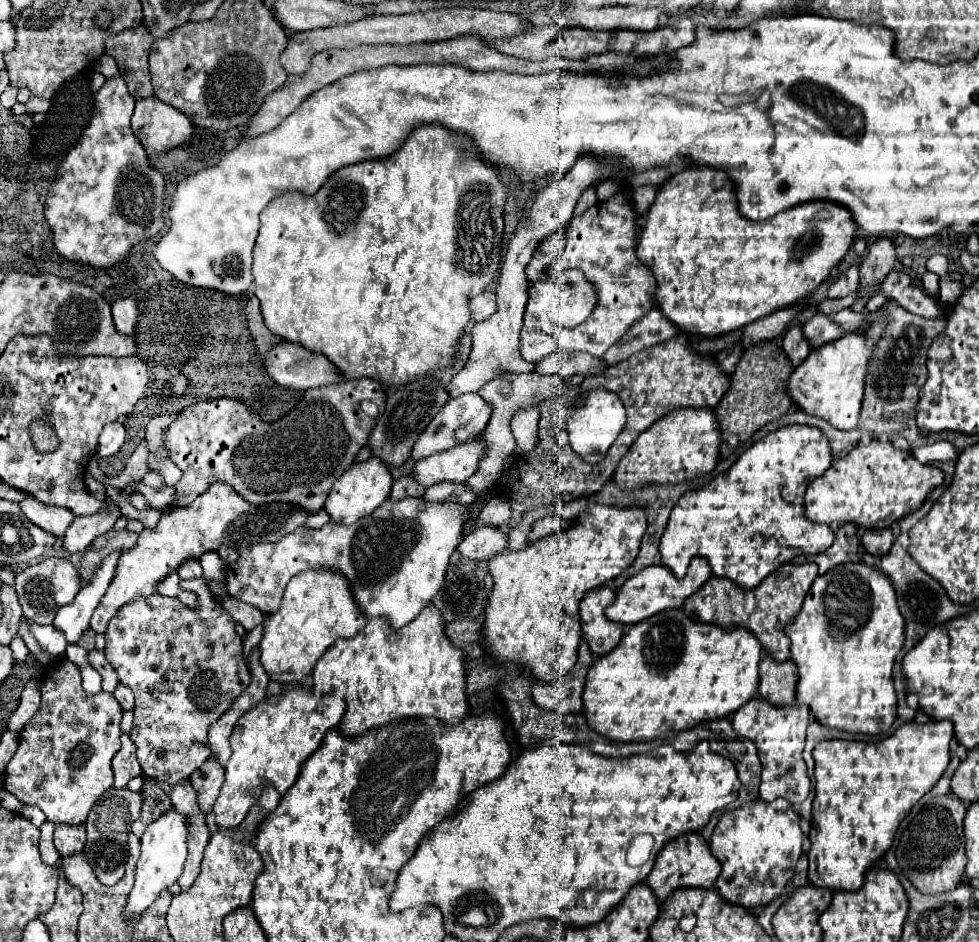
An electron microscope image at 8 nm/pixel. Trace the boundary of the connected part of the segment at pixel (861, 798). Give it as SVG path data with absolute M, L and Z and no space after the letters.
M908 722L896 730L894 736L880 742L846 742L846 740L824 740L816 746L816 796L812 806L812 830L808 850L808 882L816 888L828 890L856 890L864 884L864 872L872 868L892 846L894 834L912 810L912 806L930 792L950 762L950 740L954 736L952 722Z

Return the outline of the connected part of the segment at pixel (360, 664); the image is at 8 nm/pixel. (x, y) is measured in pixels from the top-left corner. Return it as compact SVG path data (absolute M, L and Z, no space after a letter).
M430 604L430 606L426 606L424 608L424 612L420 612L420 616L416 616L416 620L412 620L412 624L406 624L400 632L396 632L396 630L392 630L384 620L378 620L378 618L372 618L368 624L366 624L366 628L364 630L360 630L352 640L336 640L326 652L324 652L324 656L318 660L318 664L316 664L316 668L314 668L314 692L316 694L328 694L330 692L330 688L334 690L334 694L340 694L344 700L346 700L346 714L344 714L344 718L340 720L340 724L336 726L336 728L332 729L337 729L339 732L342 732L344 736L360 736L360 734L364 734L364 732L368 732L370 728L380 728L380 726L386 726L386 724L390 724L390 722L396 722L396 720L400 720L400 718L436 718L436 720L440 720L440 722L444 722L444 724L448 724L448 726L456 726L458 722L462 722L462 718L468 714L468 700L466 700L466 690L464 690L464 652L460 650L460 648L456 648L456 646L452 646L452 642L448 640L448 636L444 634L444 620L442 620L442 616L440 616L440 612Z

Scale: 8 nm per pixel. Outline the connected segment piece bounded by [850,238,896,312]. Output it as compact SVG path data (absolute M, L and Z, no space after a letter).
M878 238L860 264L860 298L850 306L854 312L864 312L868 298L884 282L888 272L896 266L894 242L890 238Z

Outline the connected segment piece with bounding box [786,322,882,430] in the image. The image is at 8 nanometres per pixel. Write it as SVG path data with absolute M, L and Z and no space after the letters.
M874 324L866 332L852 332L830 344L824 344L808 354L808 358L794 368L788 380L788 396L810 416L828 420L838 430L852 430L858 424L858 414L864 396L864 376L872 348L880 338L882 324Z

